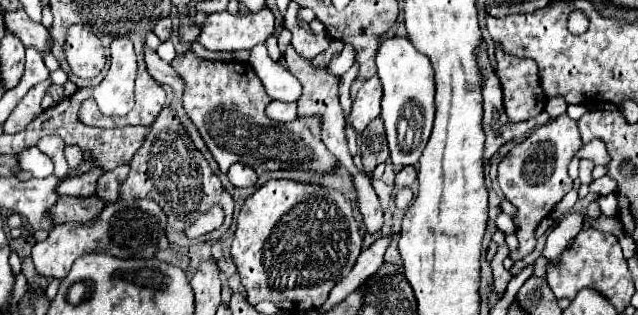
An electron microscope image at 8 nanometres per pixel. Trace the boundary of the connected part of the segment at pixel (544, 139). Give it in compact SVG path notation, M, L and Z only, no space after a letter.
M564 113L558 119L534 129L530 139L516 145L500 161L500 165L498 165L500 189L502 189L504 197L518 209L514 223L516 223L516 237L520 241L520 247L516 251L510 251L510 257L514 261L532 253L532 249L536 245L536 239L534 239L536 225L546 215L550 215L554 205L572 189L568 165L580 149L582 149L582 139L578 133L578 121L574 121L572 117L568 117L568 113Z

